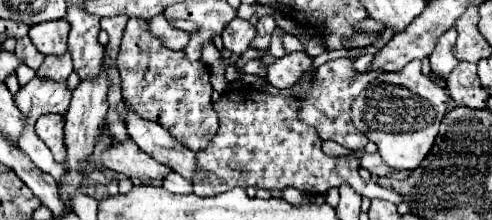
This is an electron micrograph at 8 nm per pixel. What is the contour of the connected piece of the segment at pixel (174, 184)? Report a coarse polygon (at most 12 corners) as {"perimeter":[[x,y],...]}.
{"perimeter":[[170,173],[162,185],[170,193],[192,193],[192,183]]}

